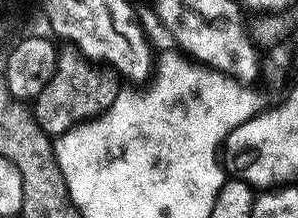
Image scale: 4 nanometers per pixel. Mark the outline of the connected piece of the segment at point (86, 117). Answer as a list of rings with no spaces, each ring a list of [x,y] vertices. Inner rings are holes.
[[[73,48],[63,49],[58,55],[58,70],[52,72],[52,80],[44,84],[44,92],[40,92],[40,96],[32,103],[34,120],[46,135],[63,134],[73,126],[98,118],[105,110],[112,108],[119,89],[120,78],[117,73],[97,68]]]

